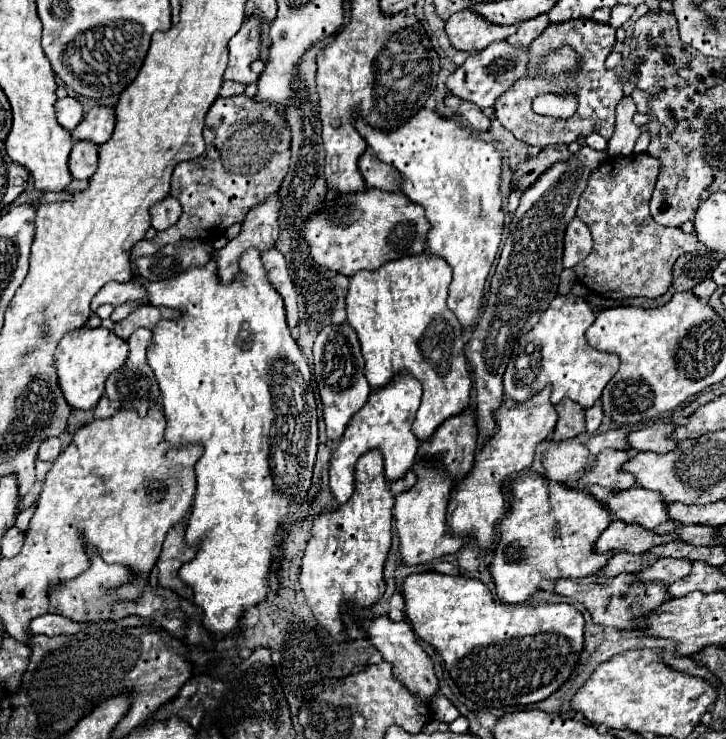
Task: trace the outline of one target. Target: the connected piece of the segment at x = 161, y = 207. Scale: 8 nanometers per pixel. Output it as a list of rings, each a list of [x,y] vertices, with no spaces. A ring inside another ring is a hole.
[[[166,197],[150,207],[150,221],[156,231],[164,231],[176,225],[180,215],[182,215],[182,207],[174,197]]]

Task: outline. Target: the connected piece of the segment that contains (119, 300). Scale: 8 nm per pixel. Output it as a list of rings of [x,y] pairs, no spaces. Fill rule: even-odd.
[[[111,281],[93,298],[90,308],[95,312],[103,304],[115,307],[124,303],[148,303],[148,293],[144,285],[138,281],[128,281],[128,283]]]

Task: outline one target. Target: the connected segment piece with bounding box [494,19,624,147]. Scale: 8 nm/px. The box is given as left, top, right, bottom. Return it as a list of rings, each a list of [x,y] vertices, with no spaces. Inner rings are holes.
[[[574,19],[574,21],[566,21],[566,23],[558,23],[558,25],[548,25],[548,29],[544,29],[544,33],[532,41],[530,55],[536,55],[536,59],[538,59],[540,53],[544,55],[544,53],[554,51],[566,43],[566,45],[572,45],[578,51],[578,55],[584,59],[584,69],[580,73],[576,73],[576,77],[526,77],[526,79],[516,81],[494,103],[494,115],[498,117],[498,121],[516,139],[520,139],[528,145],[538,145],[538,147],[558,145],[558,143],[570,145],[580,135],[586,137],[590,133],[598,133],[604,139],[610,139],[614,133],[614,109],[616,109],[618,101],[624,97],[622,81],[620,81],[618,73],[608,71],[604,67],[604,61],[612,53],[614,43],[616,43],[614,35],[616,35],[614,27],[610,27],[606,23],[596,23],[592,19]],[[562,89],[566,89],[566,93],[560,93]],[[542,93],[558,93],[558,95],[572,93],[572,95],[576,95],[576,99],[578,99],[576,113],[570,119],[536,115],[532,111],[532,101]]]

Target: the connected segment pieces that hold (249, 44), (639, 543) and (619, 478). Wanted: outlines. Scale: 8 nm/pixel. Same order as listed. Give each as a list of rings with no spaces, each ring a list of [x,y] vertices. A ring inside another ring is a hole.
[[[248,17],[240,31],[230,39],[230,63],[226,67],[224,79],[240,81],[244,85],[258,79],[256,73],[252,73],[250,65],[260,57],[260,19]]]
[[[612,521],[606,531],[594,543],[598,553],[646,553],[656,545],[674,541],[672,535],[656,535],[652,531],[640,529],[636,525],[628,525],[624,521]]]
[[[610,449],[600,451],[590,471],[586,471],[578,481],[578,489],[586,489],[588,485],[602,485],[612,491],[634,487],[636,483],[634,475],[620,471],[620,465],[624,465],[626,461],[628,461],[626,451],[610,451]]]

